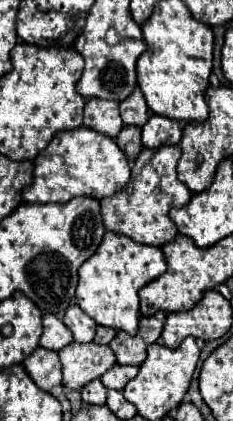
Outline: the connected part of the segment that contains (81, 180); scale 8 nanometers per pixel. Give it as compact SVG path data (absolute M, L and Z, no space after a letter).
M80 127L74 131L56 133L50 145L34 161L34 183L24 189L26 203L66 203L74 197L104 199L124 189L130 179L130 165L116 141Z

